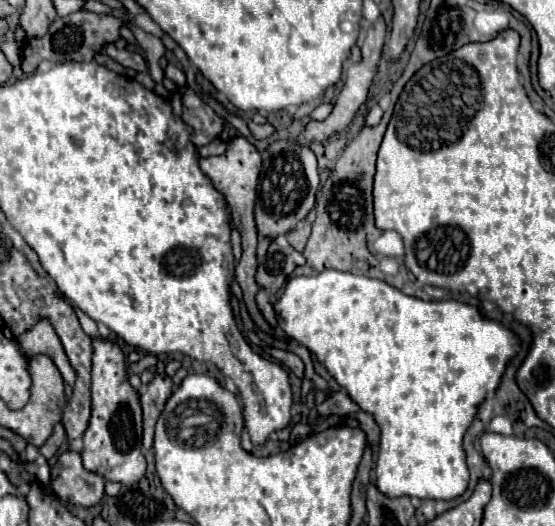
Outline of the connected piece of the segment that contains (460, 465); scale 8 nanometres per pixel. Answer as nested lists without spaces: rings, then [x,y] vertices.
[[[324,270],[316,276],[294,276],[288,280],[284,294],[280,296],[280,300],[274,304],[274,312],[278,316],[278,324],[284,330],[284,334],[292,340],[296,340],[298,344],[306,346],[320,364],[326,366],[326,370],[330,372],[330,376],[350,394],[350,398],[368,414],[374,416],[376,424],[380,426],[380,448],[378,448],[378,456],[376,456],[376,486],[382,494],[388,494],[390,498],[396,496],[414,496],[414,498],[432,498],[432,500],[452,500],[458,498],[466,492],[468,488],[468,468],[466,468],[466,454],[462,450],[462,436],[466,432],[466,428],[470,426],[470,422],[474,420],[476,414],[476,406],[484,400],[484,396],[492,390],[498,388],[500,384],[500,376],[504,374],[504,368],[508,364],[508,360],[516,354],[518,350],[518,342],[516,336],[504,328],[502,324],[484,318],[478,308],[470,306],[470,304],[462,304],[456,300],[440,300],[440,302],[428,302],[428,300],[420,300],[420,298],[412,298],[402,294],[400,290],[396,290],[394,286],[382,282],[382,280],[374,280],[368,276],[356,276],[350,272],[340,272],[340,270]]]

